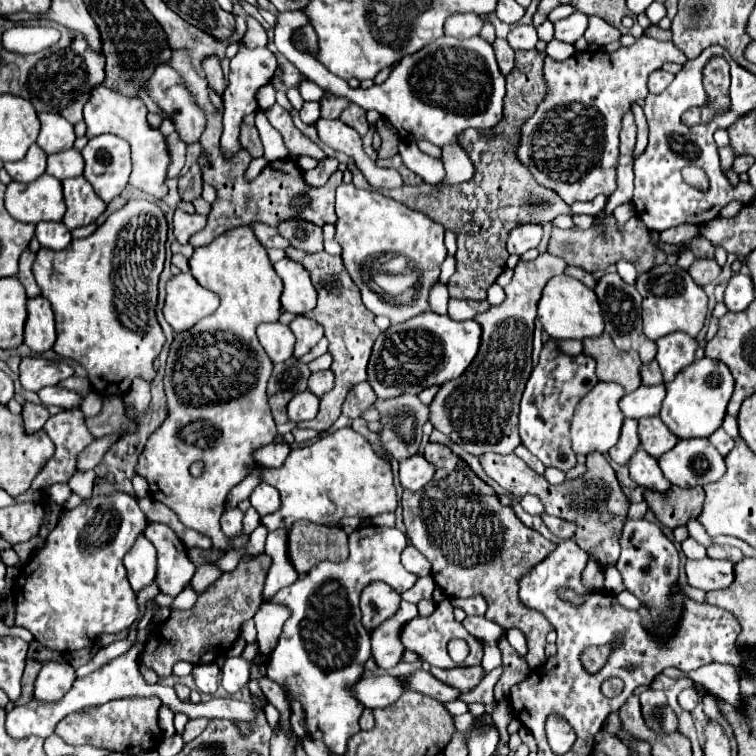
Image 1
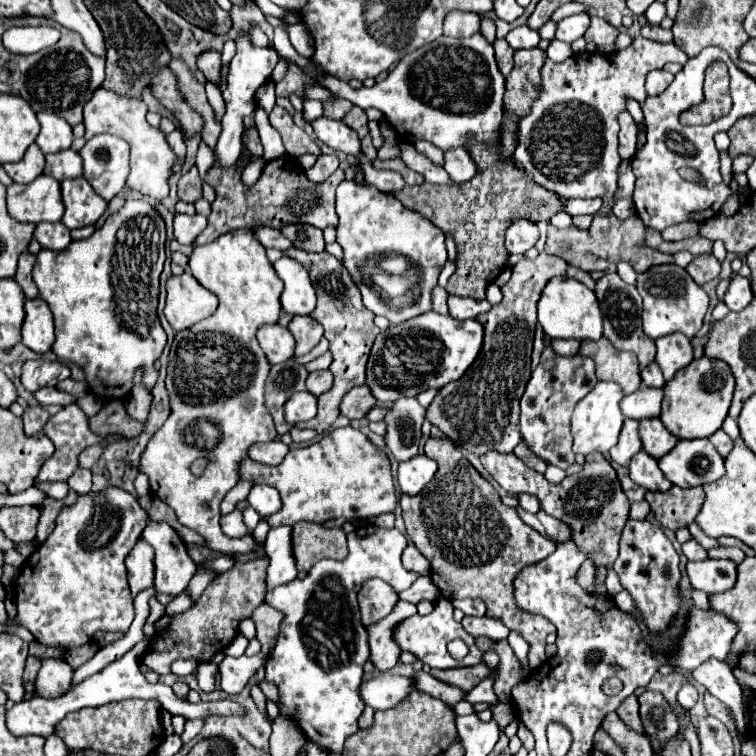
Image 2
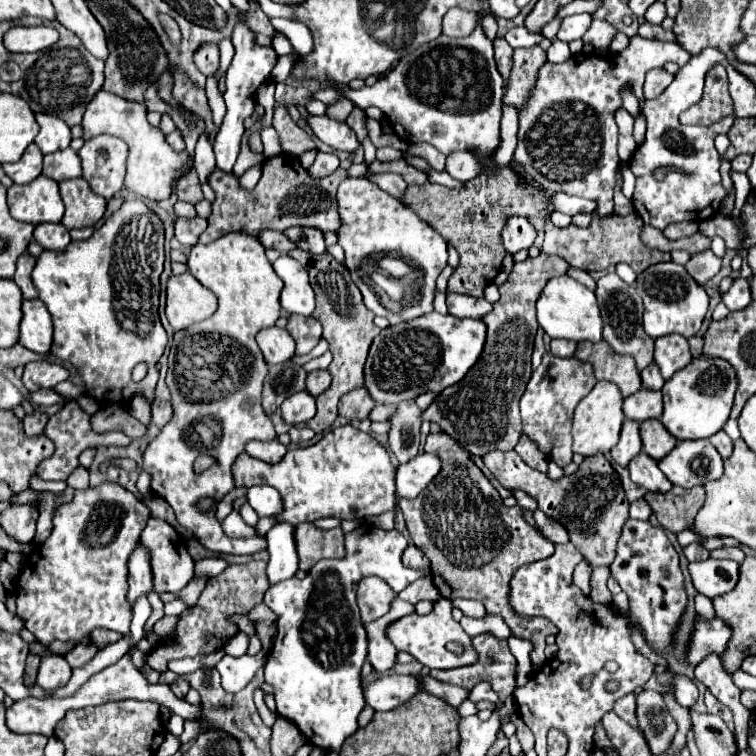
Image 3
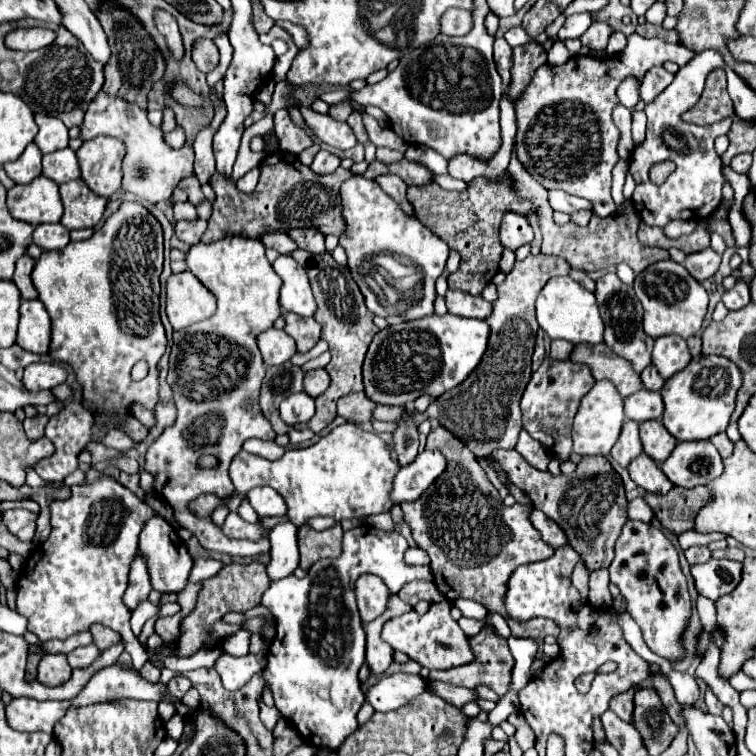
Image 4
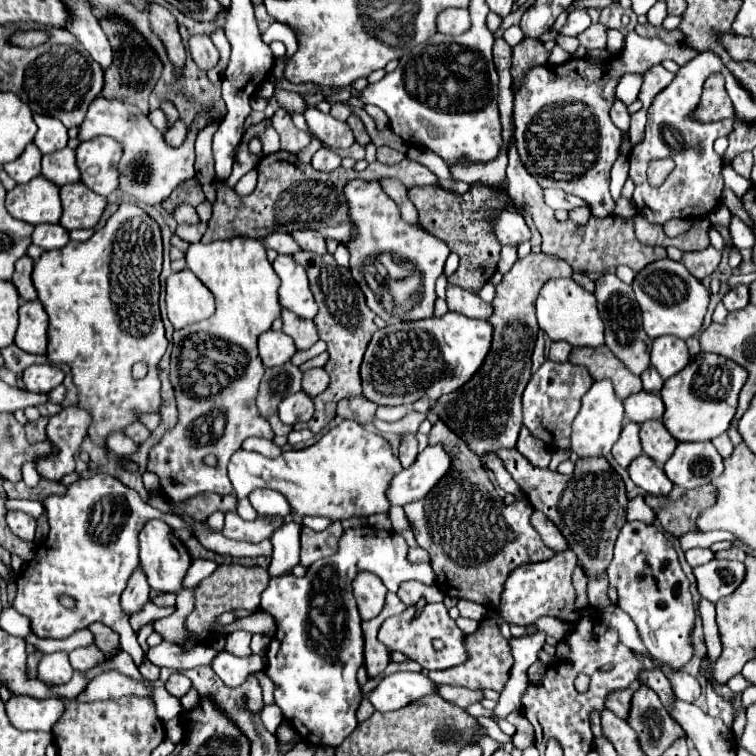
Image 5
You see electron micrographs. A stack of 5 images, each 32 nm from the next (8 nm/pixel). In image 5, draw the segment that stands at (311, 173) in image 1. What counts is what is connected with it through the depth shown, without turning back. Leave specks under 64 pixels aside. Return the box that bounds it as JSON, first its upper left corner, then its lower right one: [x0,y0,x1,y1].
[312,148,342,172]

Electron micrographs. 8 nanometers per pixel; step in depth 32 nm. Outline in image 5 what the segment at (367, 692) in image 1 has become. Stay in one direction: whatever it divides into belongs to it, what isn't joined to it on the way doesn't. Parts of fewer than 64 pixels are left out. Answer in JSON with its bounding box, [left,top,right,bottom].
[368,672,436,712]

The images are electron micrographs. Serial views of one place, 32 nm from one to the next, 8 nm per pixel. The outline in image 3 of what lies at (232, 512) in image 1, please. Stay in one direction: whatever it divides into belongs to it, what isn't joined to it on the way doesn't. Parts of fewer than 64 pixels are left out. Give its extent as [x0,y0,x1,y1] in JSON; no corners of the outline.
[222,510,256,538]

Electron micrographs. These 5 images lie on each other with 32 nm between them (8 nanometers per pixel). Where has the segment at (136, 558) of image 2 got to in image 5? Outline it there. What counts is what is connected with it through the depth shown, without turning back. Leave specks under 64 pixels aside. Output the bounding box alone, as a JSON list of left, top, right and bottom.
[122,564,150,614]

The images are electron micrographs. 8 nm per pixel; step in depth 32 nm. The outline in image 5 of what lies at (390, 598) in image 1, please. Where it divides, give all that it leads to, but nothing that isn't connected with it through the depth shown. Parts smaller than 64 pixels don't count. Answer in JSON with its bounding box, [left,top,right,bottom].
[352,572,388,620]

